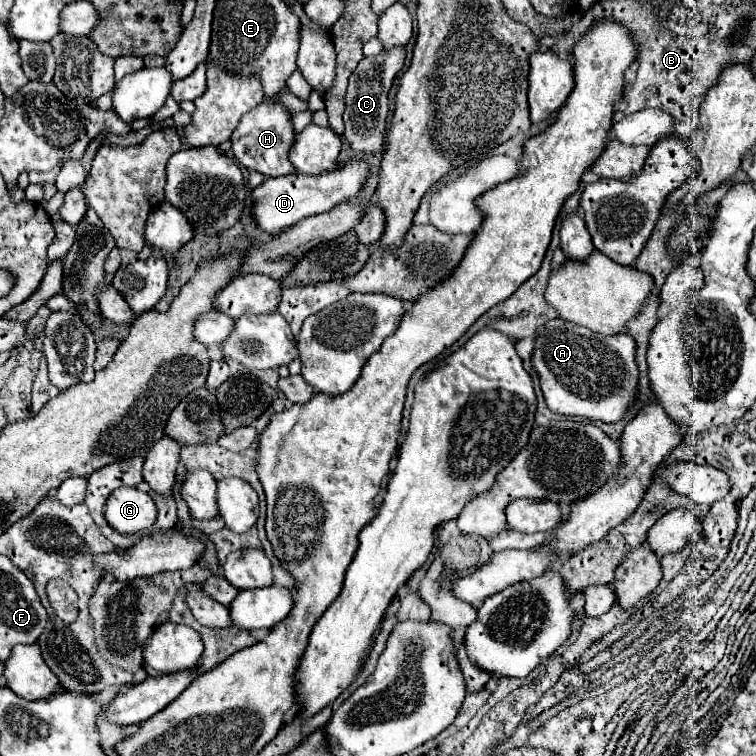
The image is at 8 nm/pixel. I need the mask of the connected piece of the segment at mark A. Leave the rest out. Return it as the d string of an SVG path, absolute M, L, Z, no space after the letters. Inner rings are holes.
M560 317L548 321L536 335L532 353L532 365L538 371L548 409L586 421L616 423L622 419L638 391L634 351L636 343L626 333L606 337Z

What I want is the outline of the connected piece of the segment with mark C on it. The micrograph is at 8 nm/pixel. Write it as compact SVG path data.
M392 47L374 57L364 57L354 73L350 75L350 85L346 93L344 111L344 137L360 157L374 157L380 153L386 139L386 115L388 115L388 91L396 73L404 67L406 51L404 47Z

